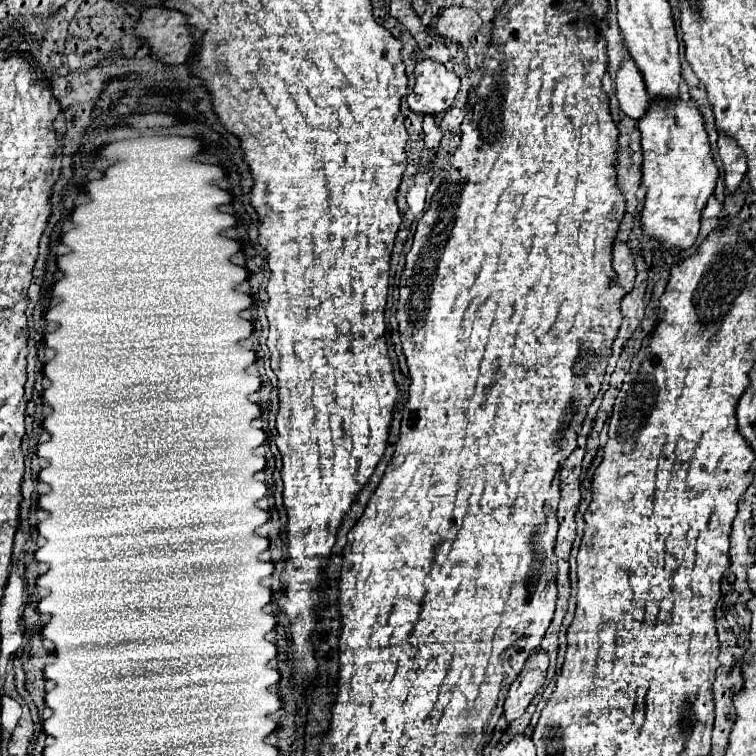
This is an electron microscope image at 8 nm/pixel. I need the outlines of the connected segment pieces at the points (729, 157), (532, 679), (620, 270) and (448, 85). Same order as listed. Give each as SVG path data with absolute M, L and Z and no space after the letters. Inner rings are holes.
M720 133L718 139L718 153L726 171L726 187L730 191L736 191L740 181L744 179L746 171L748 171L748 163L746 163L746 153L740 149L740 145L726 133Z
M544 651L534 653L528 659L528 665L524 665L518 681L512 683L508 699L504 703L504 717L508 723L518 719L528 709L538 689L544 687L546 683L546 671L548 671L548 655Z
M622 241L614 243L614 269L618 273L618 285L624 287L626 291L632 291L634 277L636 277L634 251Z
M424 59L416 63L414 77L416 85L408 95L408 105L414 113L436 115L450 109L460 89L460 79L452 71L438 61Z

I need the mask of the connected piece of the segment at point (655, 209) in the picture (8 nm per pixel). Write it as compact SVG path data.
M652 99L652 105L638 121L638 131L642 135L642 185L646 187L646 201L642 209L642 229L644 235L656 239L658 243L670 243L670 249L688 249L698 237L700 213L714 193L716 179L720 175L714 157L710 153L710 141L706 133L704 117L696 101L682 99Z

